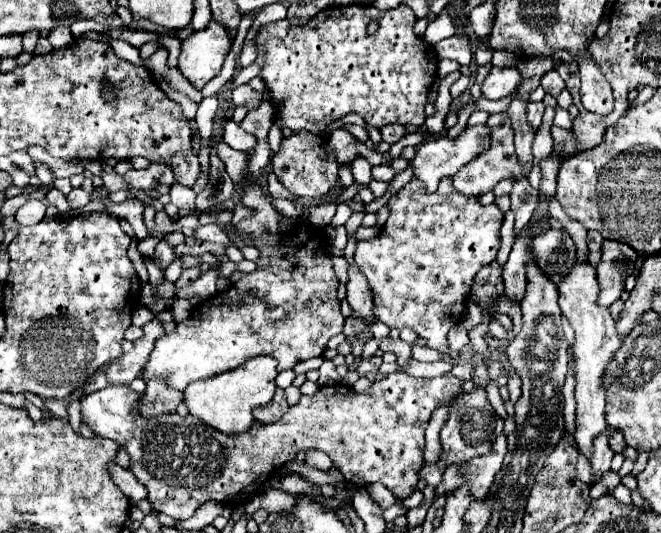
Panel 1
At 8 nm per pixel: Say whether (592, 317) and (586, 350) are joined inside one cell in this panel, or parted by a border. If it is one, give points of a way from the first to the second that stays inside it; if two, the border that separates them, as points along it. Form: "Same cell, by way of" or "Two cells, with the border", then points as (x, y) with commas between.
Same cell, by way of (590, 334)

